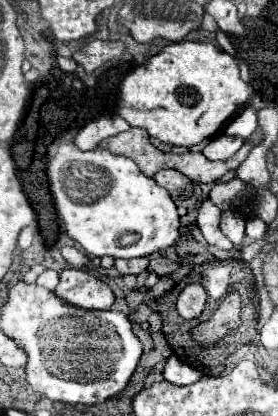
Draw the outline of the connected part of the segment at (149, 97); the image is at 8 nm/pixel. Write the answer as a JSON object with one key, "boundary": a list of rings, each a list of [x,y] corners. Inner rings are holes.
{"boundary":[[[180,41],[168,45],[164,51],[150,57],[144,65],[128,73],[120,86],[117,113],[132,127],[146,129],[162,143],[192,147],[204,139],[214,137],[222,125],[234,117],[250,97],[250,87],[240,79],[240,63],[230,53],[218,49],[212,43]]]}

